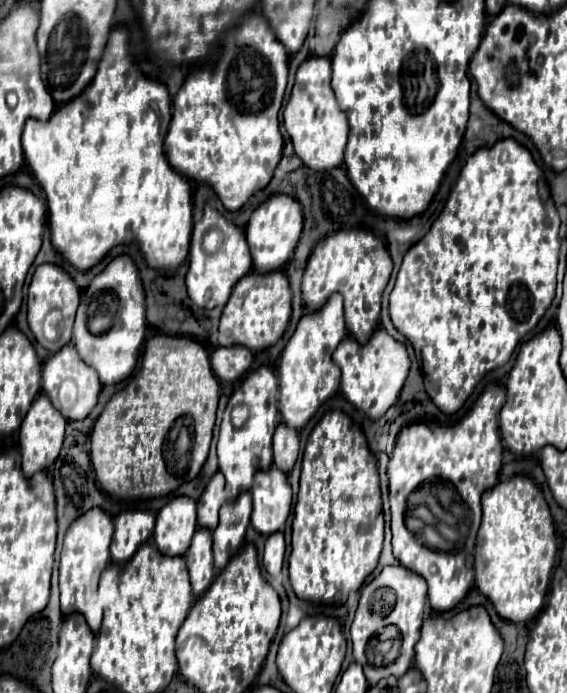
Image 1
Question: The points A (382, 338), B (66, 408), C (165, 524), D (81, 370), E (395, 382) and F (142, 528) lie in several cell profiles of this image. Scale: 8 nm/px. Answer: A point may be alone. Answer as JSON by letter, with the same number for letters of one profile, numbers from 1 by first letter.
{"A":1,"B":2,"C":3,"D":2,"E":1,"F":4}

